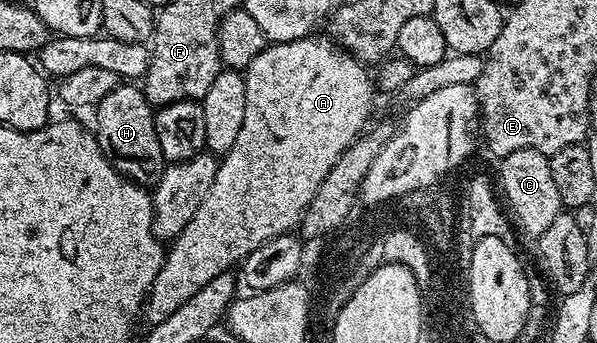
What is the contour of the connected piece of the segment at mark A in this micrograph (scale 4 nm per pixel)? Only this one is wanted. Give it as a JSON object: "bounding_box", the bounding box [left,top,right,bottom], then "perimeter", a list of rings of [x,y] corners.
{"bounding_box":[145,38,377,324],"perimeter":[[[315,38],[294,39],[288,43],[271,43],[264,46],[263,51],[257,53],[257,57],[253,57],[251,64],[245,69],[243,77],[245,81],[245,121],[241,121],[241,129],[237,132],[237,141],[233,141],[233,149],[229,149],[226,155],[222,156],[217,169],[217,177],[213,181],[213,189],[209,189],[209,193],[205,193],[205,201],[201,201],[197,213],[193,213],[193,221],[189,221],[189,225],[185,225],[185,229],[181,229],[179,236],[166,250],[163,265],[151,283],[151,290],[147,293],[145,319],[148,319],[148,324],[165,321],[165,317],[169,317],[169,313],[181,309],[181,305],[185,305],[185,301],[189,301],[189,297],[196,295],[202,287],[209,285],[209,281],[213,281],[213,277],[238,268],[243,258],[249,253],[253,253],[253,249],[265,245],[265,241],[276,239],[278,235],[294,232],[302,224],[303,215],[313,201],[317,189],[321,189],[321,181],[325,181],[325,177],[329,177],[329,169],[333,169],[333,165],[337,165],[341,153],[345,153],[345,149],[350,143],[354,143],[360,135],[364,134],[365,128],[368,126],[367,118],[371,115],[371,102],[374,101],[375,95],[377,96],[372,72],[355,56],[348,55],[346,51],[333,45],[330,38]]]}

